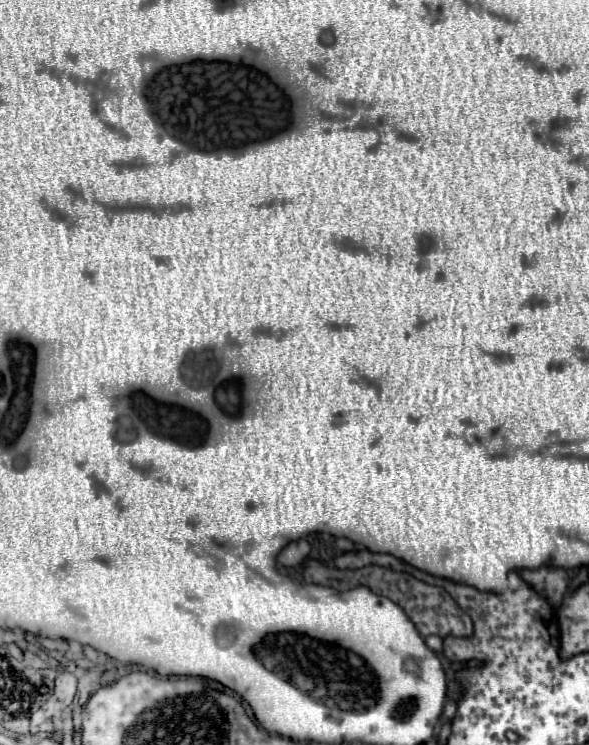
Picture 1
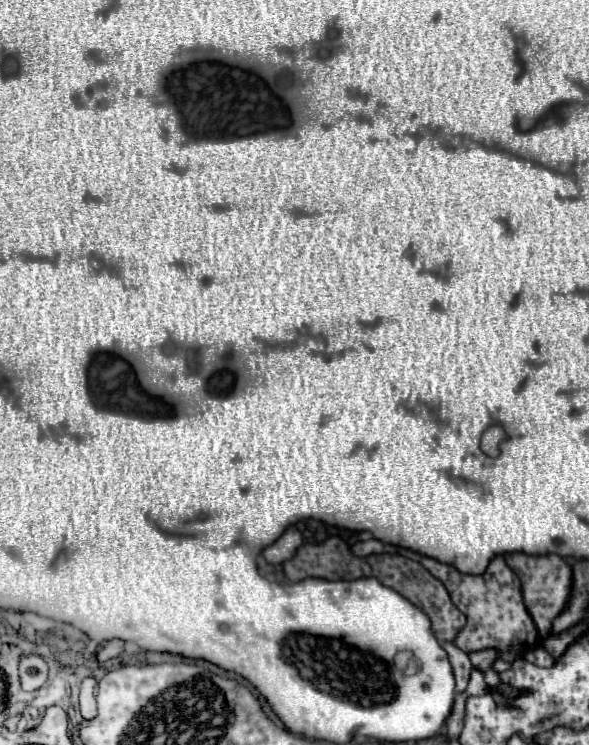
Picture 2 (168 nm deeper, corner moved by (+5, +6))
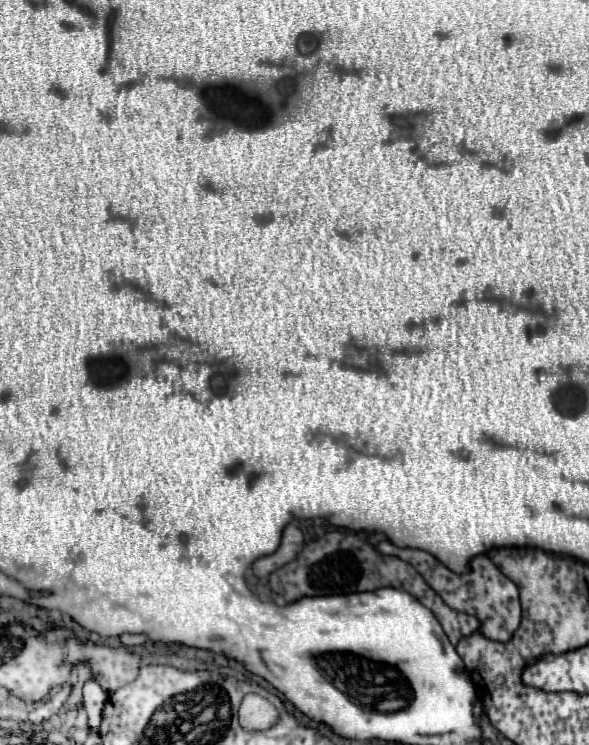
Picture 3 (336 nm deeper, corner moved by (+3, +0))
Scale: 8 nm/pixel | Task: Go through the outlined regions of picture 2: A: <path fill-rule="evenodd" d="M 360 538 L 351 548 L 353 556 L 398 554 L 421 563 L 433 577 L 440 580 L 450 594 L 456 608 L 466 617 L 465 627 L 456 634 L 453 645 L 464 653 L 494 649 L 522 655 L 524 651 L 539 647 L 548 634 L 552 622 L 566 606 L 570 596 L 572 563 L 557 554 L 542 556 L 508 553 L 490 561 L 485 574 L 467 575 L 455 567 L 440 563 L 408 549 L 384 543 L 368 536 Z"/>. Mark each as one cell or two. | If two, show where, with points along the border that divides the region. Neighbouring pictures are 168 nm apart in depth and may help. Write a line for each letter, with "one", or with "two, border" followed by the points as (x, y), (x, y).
A: two, border (503, 555), (507, 566), (519, 579), (523, 603), (533, 620), (540, 641)

